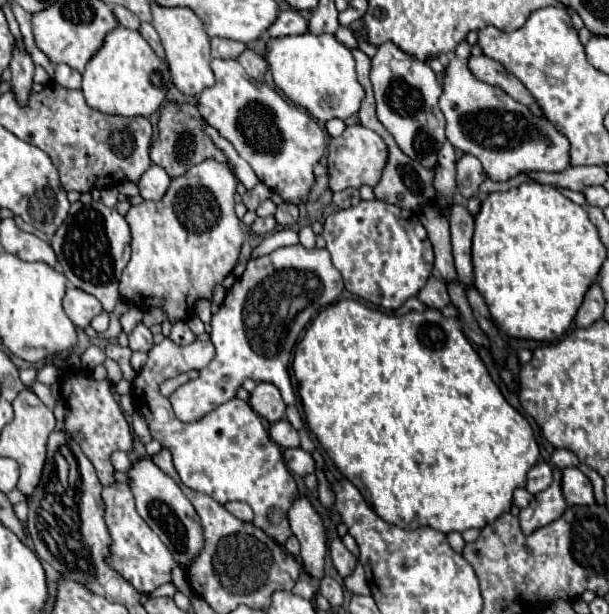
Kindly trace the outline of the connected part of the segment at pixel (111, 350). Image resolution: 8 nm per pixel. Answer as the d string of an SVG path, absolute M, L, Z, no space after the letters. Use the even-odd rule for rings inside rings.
M108 344L106 346L106 356L118 362L118 366L120 366L120 370L124 374L124 380L128 380L128 382L134 380L136 372L130 366L130 356L132 356L130 348L124 348L124 346L118 346L118 344Z

